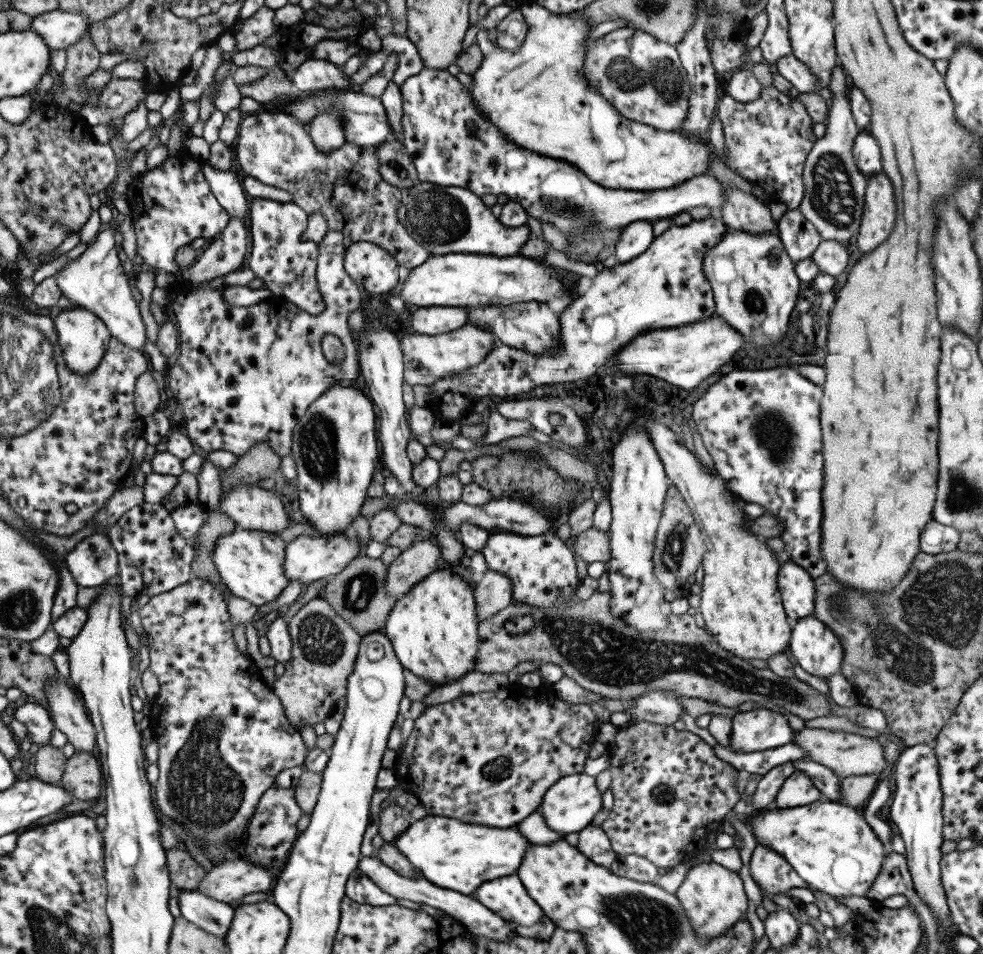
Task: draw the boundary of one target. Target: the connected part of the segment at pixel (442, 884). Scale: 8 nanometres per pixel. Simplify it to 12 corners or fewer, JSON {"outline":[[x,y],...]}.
{"outline":[[445,816],[392,844],[424,879],[470,895],[516,874],[530,841]]}

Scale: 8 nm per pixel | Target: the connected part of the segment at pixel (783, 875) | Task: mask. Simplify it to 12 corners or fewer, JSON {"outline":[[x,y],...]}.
{"outline":[[758,843],[750,874],[768,894],[809,884],[782,855]]}

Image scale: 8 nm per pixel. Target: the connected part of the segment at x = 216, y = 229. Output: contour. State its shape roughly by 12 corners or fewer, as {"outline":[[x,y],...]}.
{"outline":[[183,154],[134,177],[137,254],[179,274],[178,248],[230,216]]}

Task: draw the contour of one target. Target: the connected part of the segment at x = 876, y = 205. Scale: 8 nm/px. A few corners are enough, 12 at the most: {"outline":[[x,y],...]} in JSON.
{"outline":[[884,172],[867,179],[859,254],[870,254],[896,222]]}

